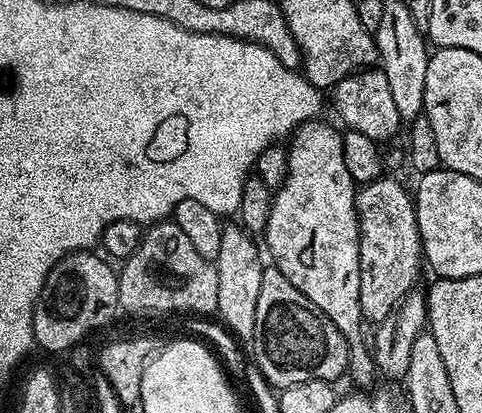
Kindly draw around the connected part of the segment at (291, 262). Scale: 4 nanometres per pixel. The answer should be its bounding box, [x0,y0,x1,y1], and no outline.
[262,120,378,392]

